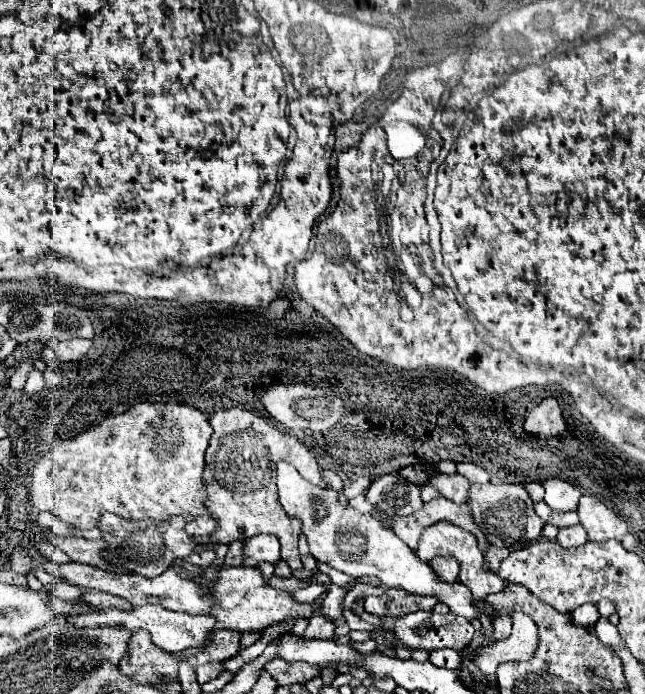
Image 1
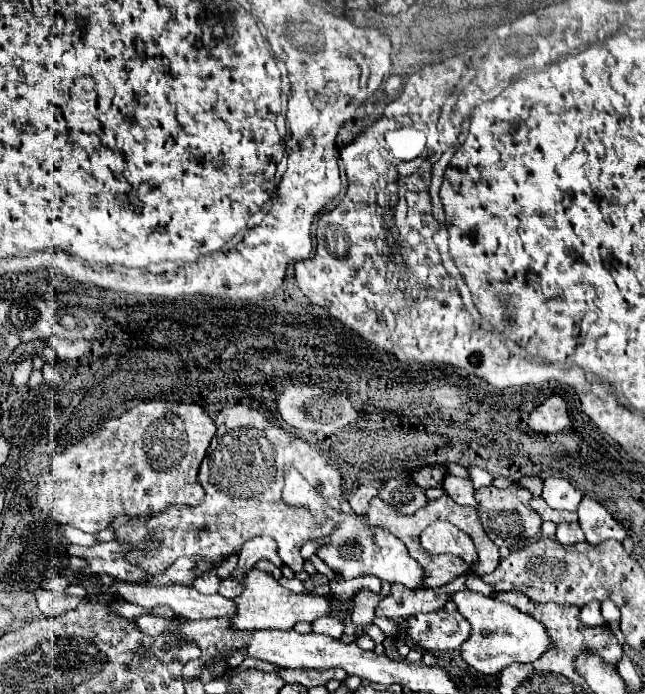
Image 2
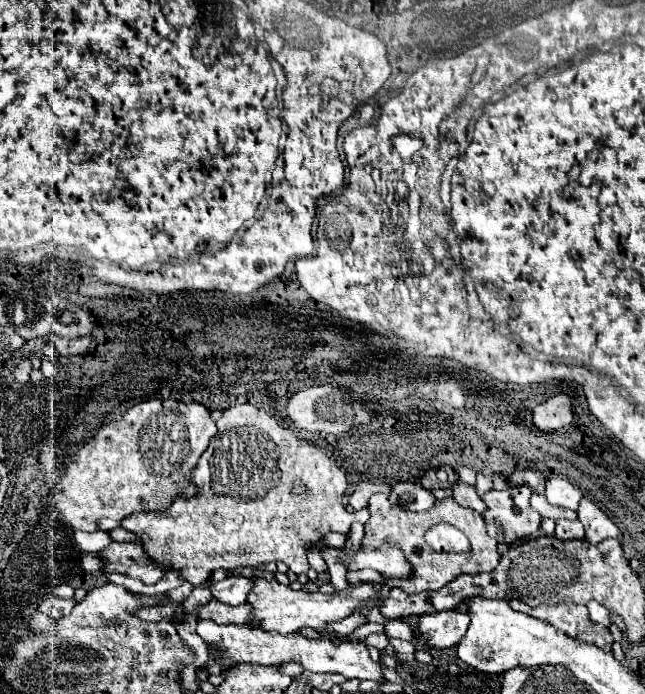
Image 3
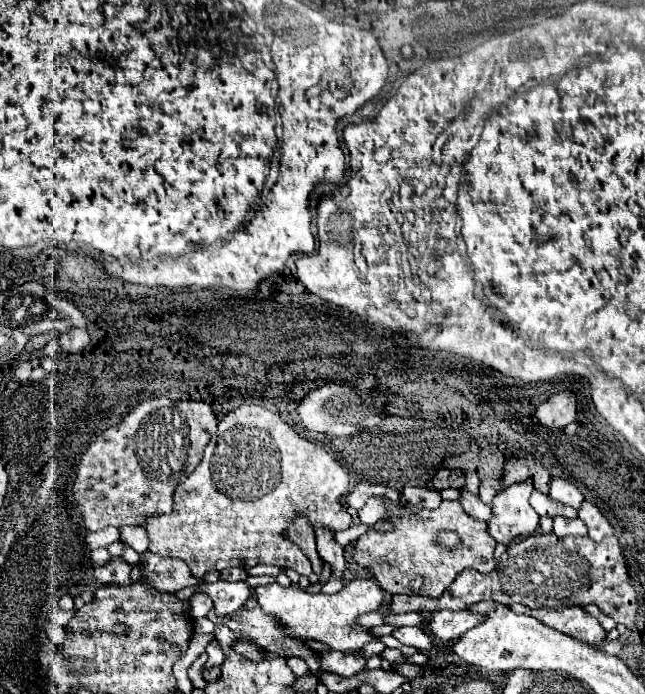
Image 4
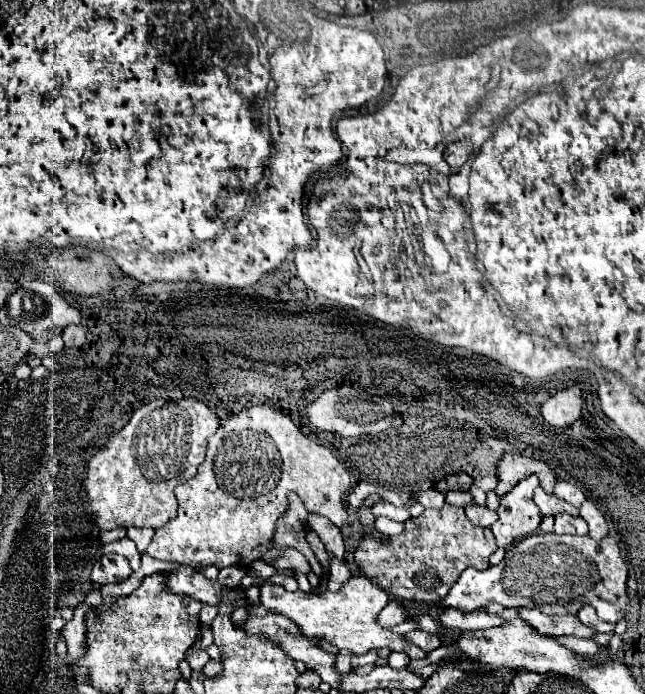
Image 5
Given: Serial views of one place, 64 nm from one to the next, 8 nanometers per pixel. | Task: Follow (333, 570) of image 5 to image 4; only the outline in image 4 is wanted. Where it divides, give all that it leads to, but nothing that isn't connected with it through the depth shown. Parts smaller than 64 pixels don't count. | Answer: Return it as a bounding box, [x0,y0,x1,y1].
[321,574,345,594]

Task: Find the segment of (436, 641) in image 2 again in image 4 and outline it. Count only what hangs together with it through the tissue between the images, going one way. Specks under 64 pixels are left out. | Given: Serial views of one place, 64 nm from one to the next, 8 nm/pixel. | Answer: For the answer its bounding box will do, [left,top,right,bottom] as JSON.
[426,610,482,644]

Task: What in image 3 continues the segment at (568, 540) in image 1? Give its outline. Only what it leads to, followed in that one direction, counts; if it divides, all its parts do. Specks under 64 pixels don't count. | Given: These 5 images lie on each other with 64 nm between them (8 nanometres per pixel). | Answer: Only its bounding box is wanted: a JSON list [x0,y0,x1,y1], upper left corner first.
[556,520,584,540]

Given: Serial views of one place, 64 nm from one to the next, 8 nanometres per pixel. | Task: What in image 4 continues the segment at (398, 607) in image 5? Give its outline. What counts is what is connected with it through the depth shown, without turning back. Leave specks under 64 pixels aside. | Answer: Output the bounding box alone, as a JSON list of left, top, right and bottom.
[358,610,384,628]

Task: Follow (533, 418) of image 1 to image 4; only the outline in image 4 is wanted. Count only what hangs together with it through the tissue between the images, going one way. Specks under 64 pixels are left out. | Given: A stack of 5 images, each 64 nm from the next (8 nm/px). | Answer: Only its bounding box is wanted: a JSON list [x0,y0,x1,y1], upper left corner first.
[536,390,576,428]

